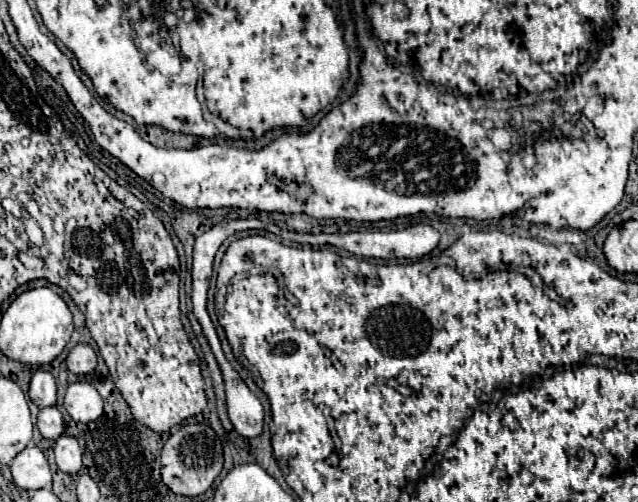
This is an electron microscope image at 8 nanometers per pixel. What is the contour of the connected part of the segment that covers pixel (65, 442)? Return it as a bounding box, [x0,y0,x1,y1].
[55,435,81,475]

